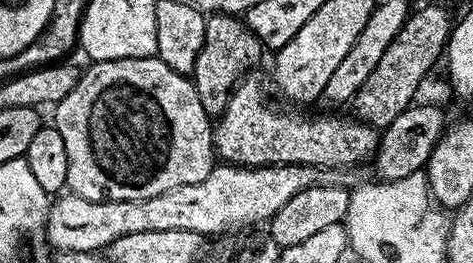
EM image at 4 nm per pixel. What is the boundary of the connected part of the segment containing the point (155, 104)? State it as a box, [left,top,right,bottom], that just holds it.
[52,57,216,201]

